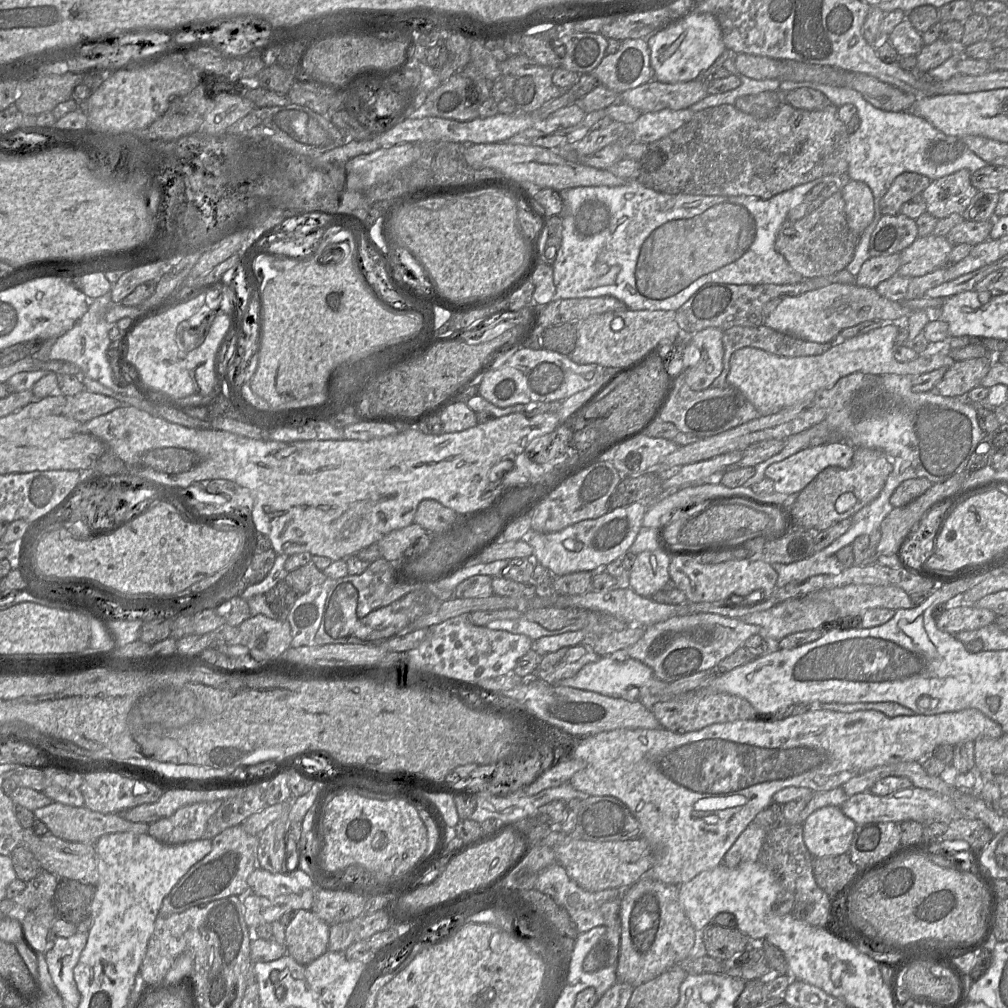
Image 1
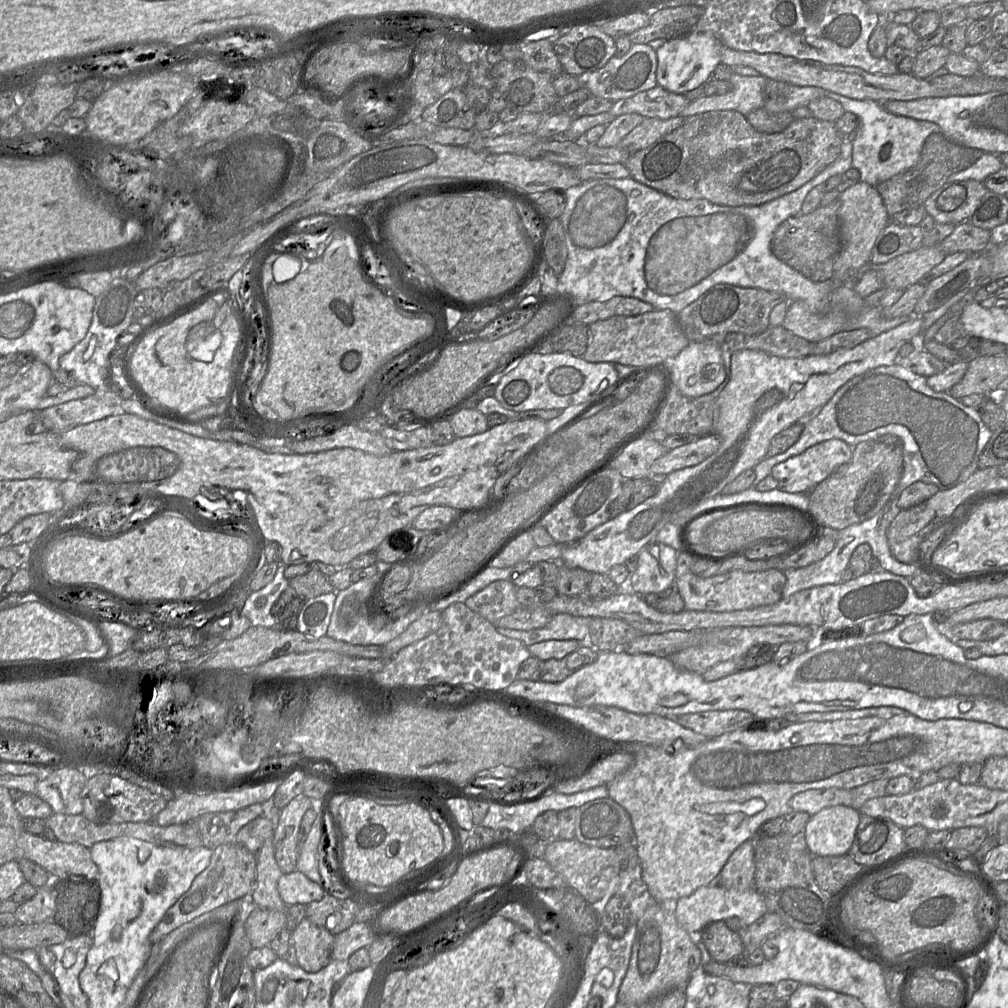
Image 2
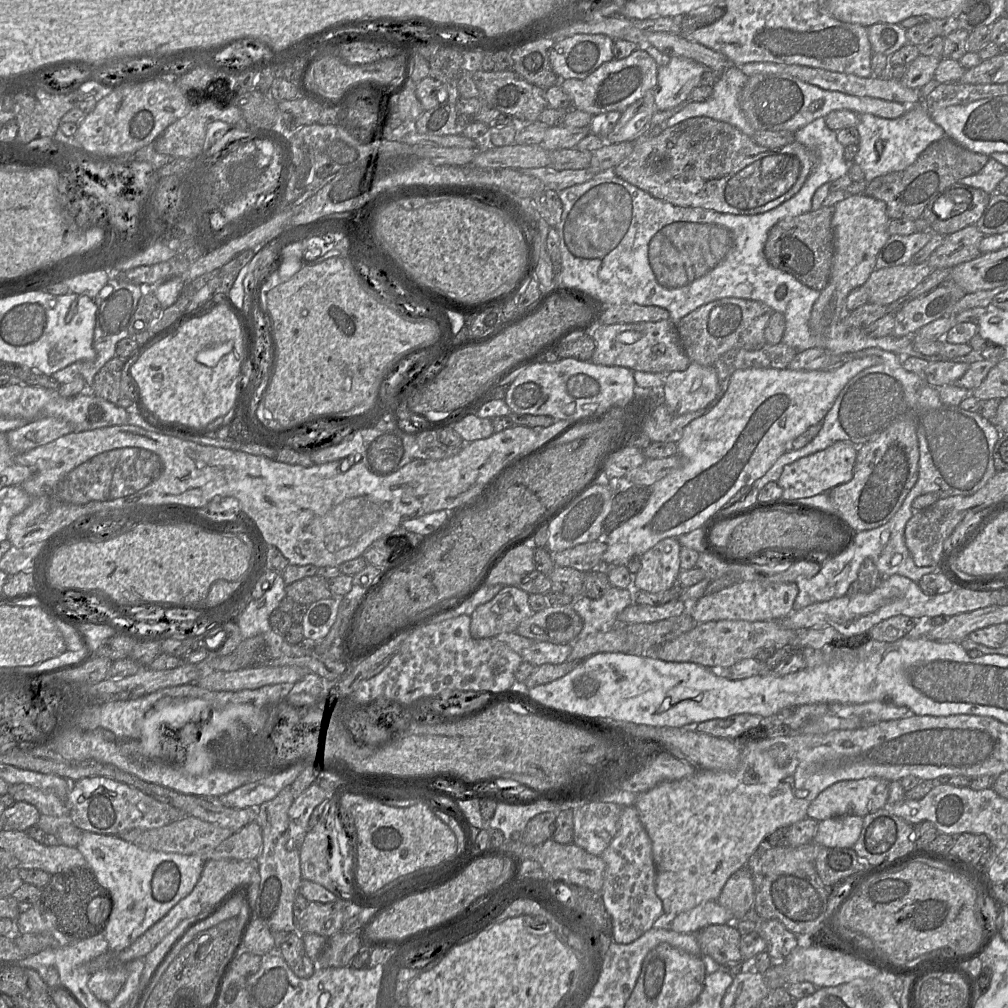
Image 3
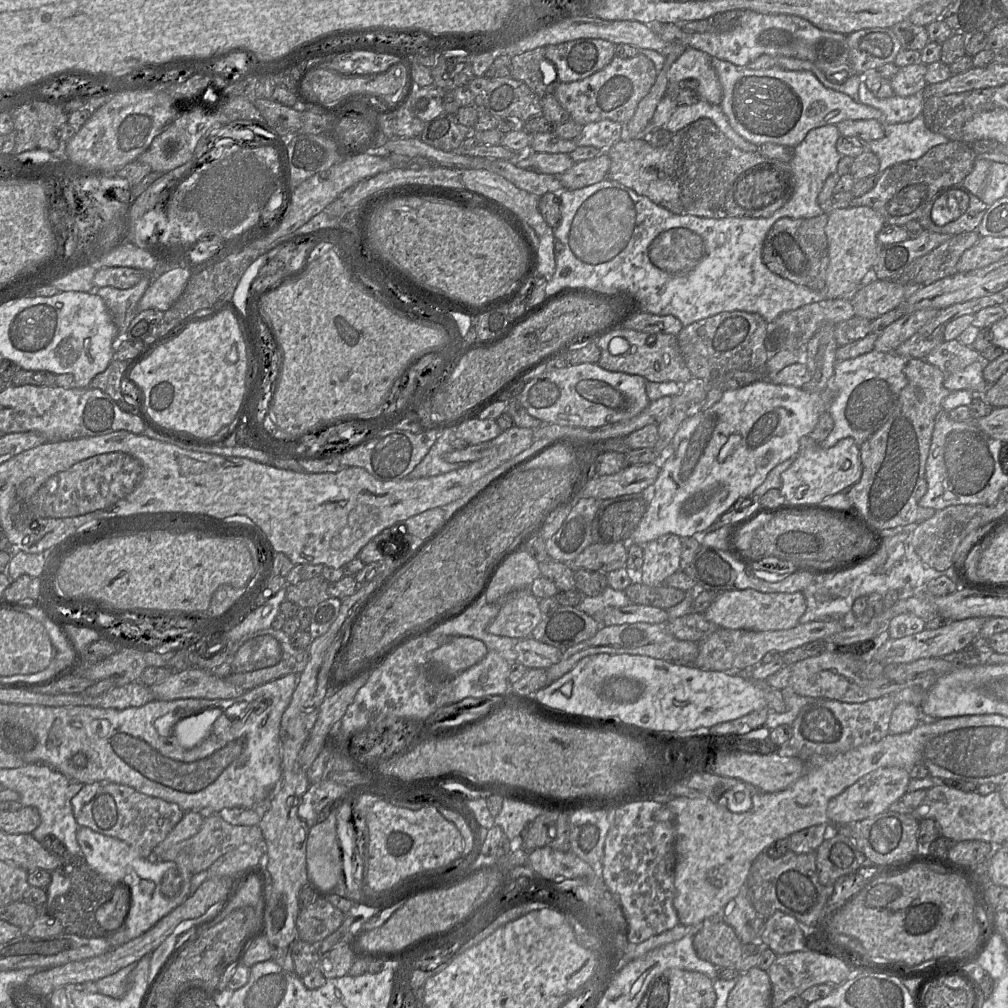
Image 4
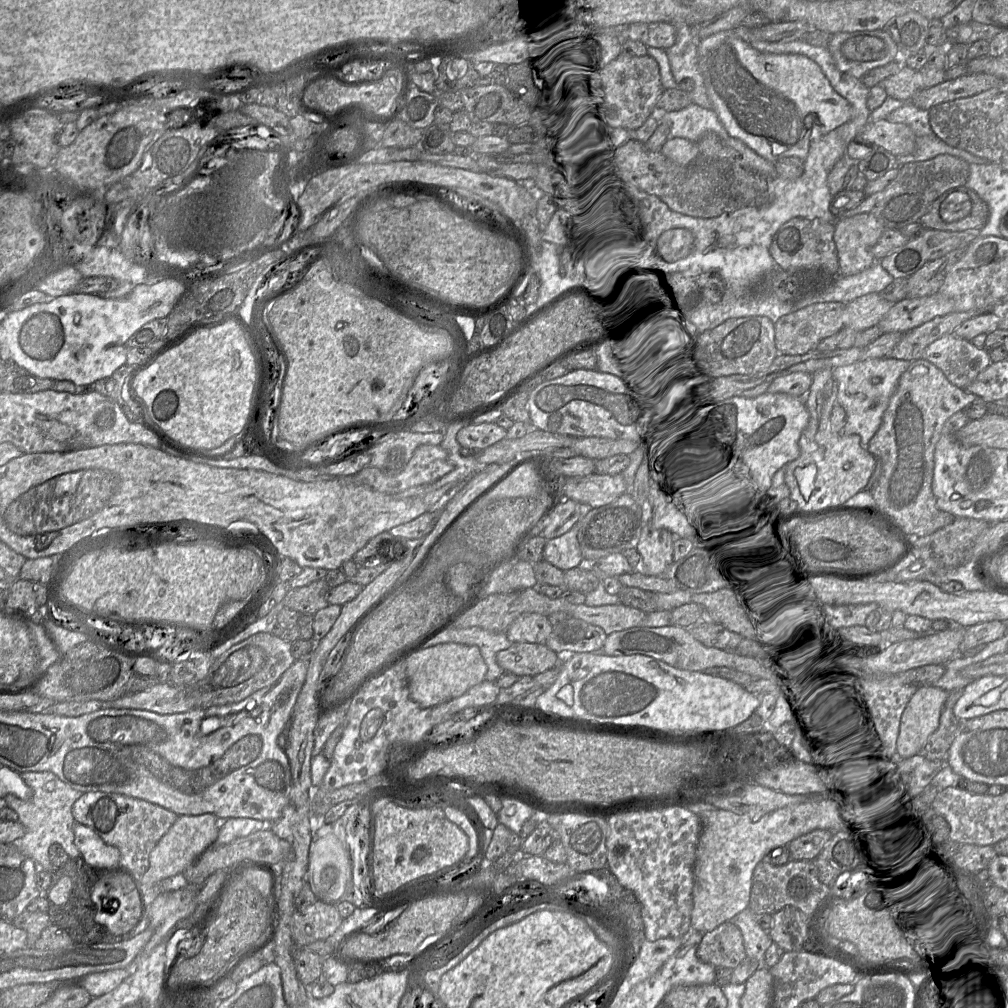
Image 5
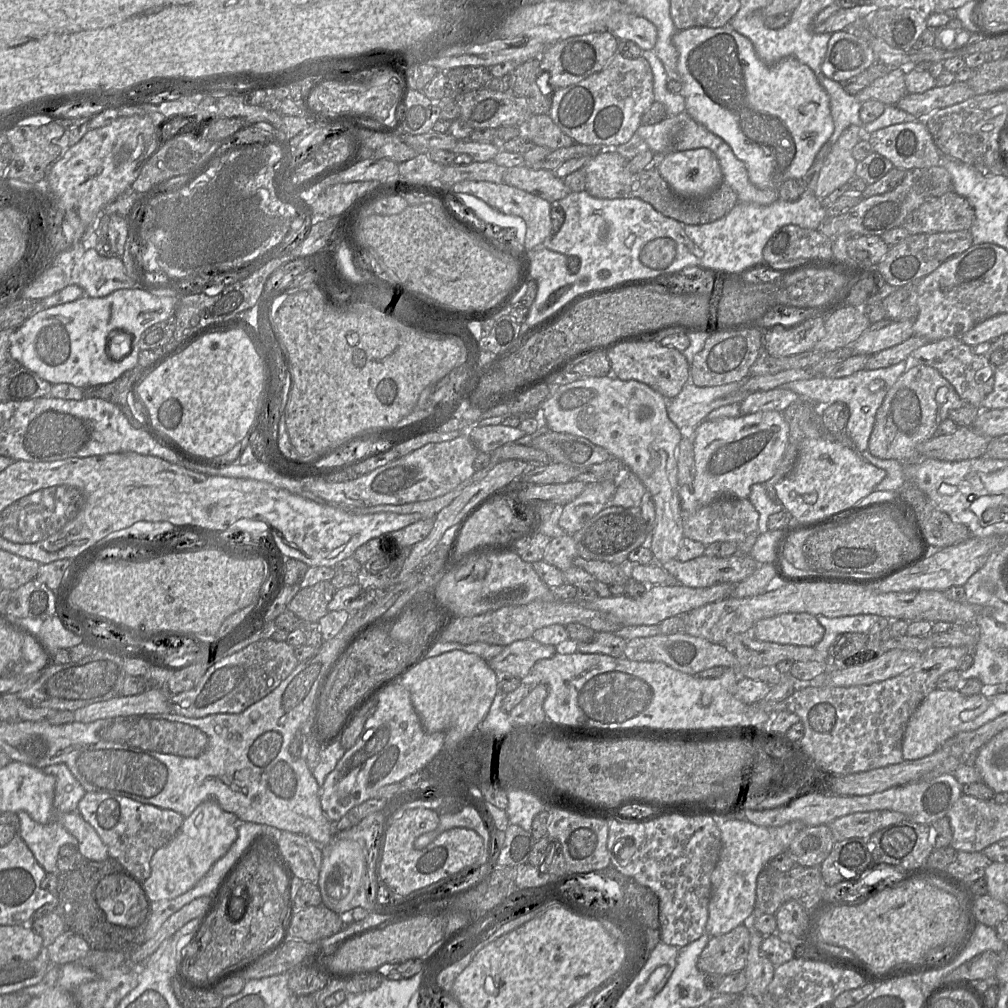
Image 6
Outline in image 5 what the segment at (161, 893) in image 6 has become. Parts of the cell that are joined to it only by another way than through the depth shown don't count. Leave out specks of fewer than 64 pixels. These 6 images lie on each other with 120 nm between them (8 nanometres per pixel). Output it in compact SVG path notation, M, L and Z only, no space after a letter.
M210 813L179 816L151 851L149 869L140 878L140 883L153 886L164 879L183 875L184 870L216 841L220 822L215 815Z

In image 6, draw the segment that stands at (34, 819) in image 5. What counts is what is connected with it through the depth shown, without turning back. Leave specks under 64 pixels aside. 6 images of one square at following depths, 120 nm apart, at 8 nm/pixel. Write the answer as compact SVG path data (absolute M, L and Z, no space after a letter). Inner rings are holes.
M55 764L42 769L45 774L55 777L53 806L58 814L77 811L78 803L86 794L65 764ZM25 811L16 813L20 819L19 836L26 843L37 862L47 873L59 875L57 860L63 845L78 849L77 839L55 818L47 824L34 821Z

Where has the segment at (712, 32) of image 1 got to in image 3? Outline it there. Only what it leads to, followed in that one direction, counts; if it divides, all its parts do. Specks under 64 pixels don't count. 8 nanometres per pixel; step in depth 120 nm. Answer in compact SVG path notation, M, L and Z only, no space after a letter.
M670 57L667 64L658 67L657 84L654 88L656 110L670 110L689 100L689 95L699 86L706 69L694 60Z

